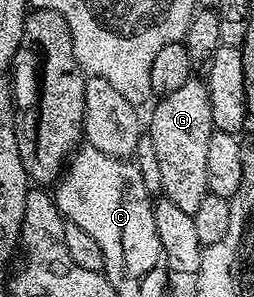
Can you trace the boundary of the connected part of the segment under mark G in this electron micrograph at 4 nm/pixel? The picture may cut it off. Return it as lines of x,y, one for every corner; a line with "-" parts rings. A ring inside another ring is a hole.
191,77
187,83
180,85
176,93
168,93
157,100
154,112
148,119
148,134
152,146
156,148
156,161
160,165
160,181
162,182
162,195
172,205
184,209
184,213
196,213
200,201
208,194
208,141
212,141
215,131
212,121
212,105
208,105
208,89
201,78

